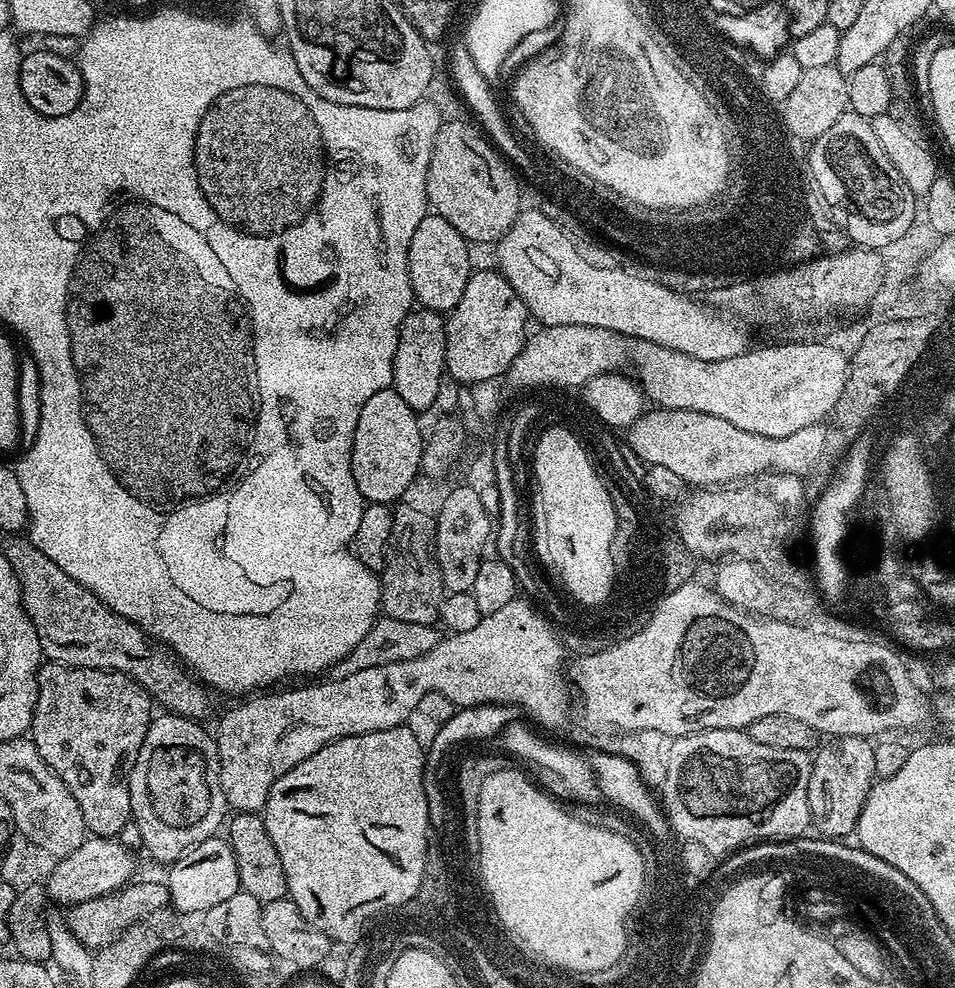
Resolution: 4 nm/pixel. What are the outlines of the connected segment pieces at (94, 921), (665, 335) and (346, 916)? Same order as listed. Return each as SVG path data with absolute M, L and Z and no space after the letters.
M144 880L141 884L136 883L129 882L118 892L90 898L90 902L71 905L67 909L66 919L70 930L74 932L74 937L84 943L89 950L99 950L111 944L113 940L121 939L132 928L131 924L140 915L144 918L155 916L161 908L169 907L167 883L160 881L159 884L156 880Z
M539 210L521 211L514 226L505 233L495 245L498 271L514 286L514 290L524 299L529 317L537 320L537 325L550 326L598 326L602 330L614 330L623 336L632 336L635 340L654 342L666 346L675 352L698 358L702 362L718 362L726 358L741 356L749 351L748 332L736 320L731 320L724 312L712 304L679 292L676 287L649 280L636 280L636 276L624 276L624 272L600 272L600 268L591 268L580 260L583 251L574 243L563 228Z
M401 726L398 728L391 728L390 730L378 730L370 734L347 736L341 740L336 740L333 744L322 746L322 750L318 750L318 754L310 754L310 758L306 758L306 762L298 762L298 766L294 766L294 770L282 774L282 778L278 778L278 782L274 782L274 786L270 790L268 801L266 802L262 815L266 822L266 830L270 834L270 842L274 842L274 850L278 850L278 858L282 858L282 870L286 870L288 896L297 904L299 917L304 919L310 927L322 930L326 934L331 934L331 936L340 936L343 940L352 940L352 936L356 936L360 933L360 923L368 916L368 912L373 912L375 908L380 908L380 904L397 904L399 900L404 900L404 896L412 896L412 892L416 892L416 880L420 880L420 863L424 861L424 856L426 855L426 849L424 849L424 824L429 820L427 795L424 793L424 784L426 781L425 757L426 748L419 744L411 727Z

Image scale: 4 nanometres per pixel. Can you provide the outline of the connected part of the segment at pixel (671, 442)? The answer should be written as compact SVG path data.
M681 408L652 411L656 412L641 415L627 429L628 441L634 445L634 454L638 459L648 466L664 466L685 485L696 484L692 486L712 490L717 486L733 485L745 472L760 472L760 468L768 468L750 462L756 454L770 452L770 440L762 434L738 430L738 426L726 422L726 418L714 418L714 414Z

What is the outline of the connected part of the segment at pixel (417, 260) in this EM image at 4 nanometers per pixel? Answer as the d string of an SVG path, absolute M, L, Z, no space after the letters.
M429 214L422 218L422 222L418 222L414 238L410 238L408 269L412 295L419 307L428 308L433 314L447 314L454 306L458 306L458 298L462 298L462 290L466 290L466 282L474 271L468 249L469 242L446 218Z

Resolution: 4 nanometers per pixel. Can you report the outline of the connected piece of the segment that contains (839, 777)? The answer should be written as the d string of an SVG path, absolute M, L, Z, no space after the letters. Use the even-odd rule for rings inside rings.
M838 736L829 744L832 744L829 748L821 747L815 753L810 770L808 797L812 824L821 837L848 838L855 833L862 806L877 779L874 744L871 739L862 736Z

